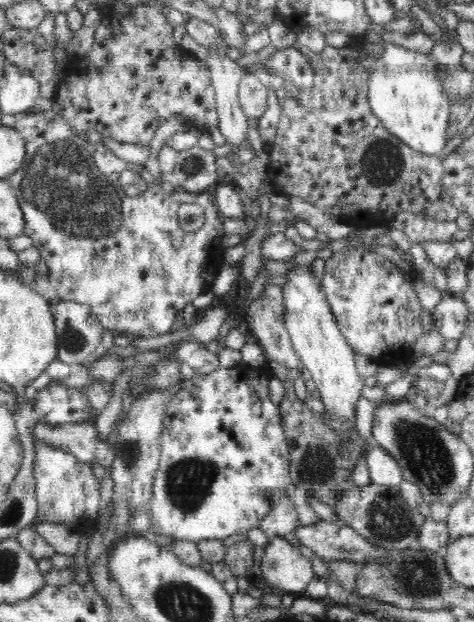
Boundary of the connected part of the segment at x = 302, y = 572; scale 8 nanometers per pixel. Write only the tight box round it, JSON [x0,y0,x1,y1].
[260,535,316,594]

